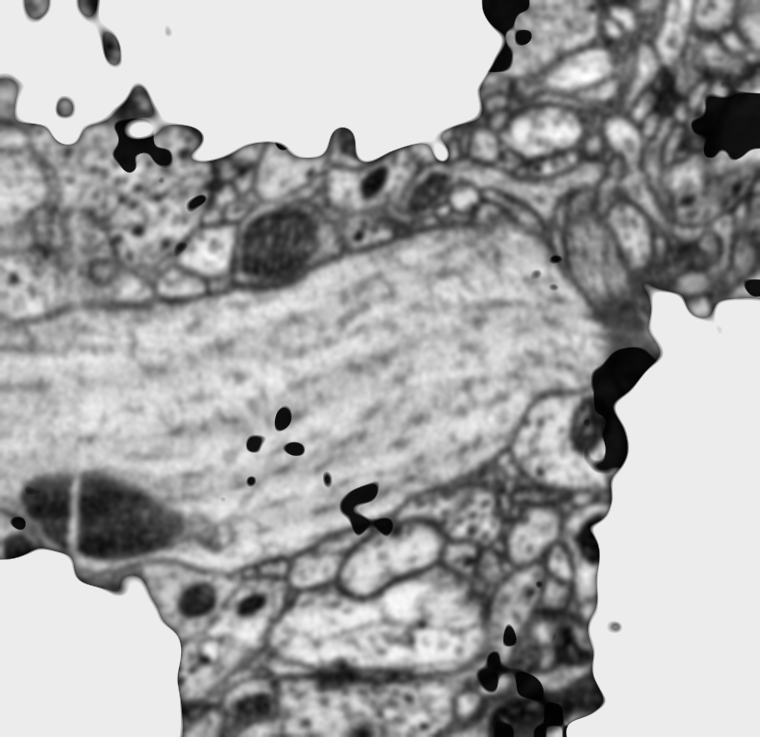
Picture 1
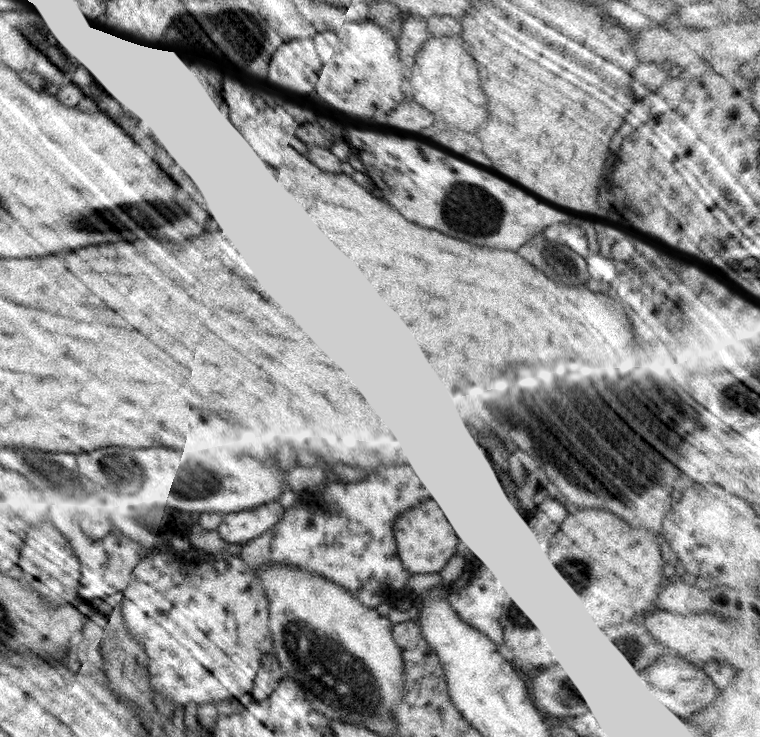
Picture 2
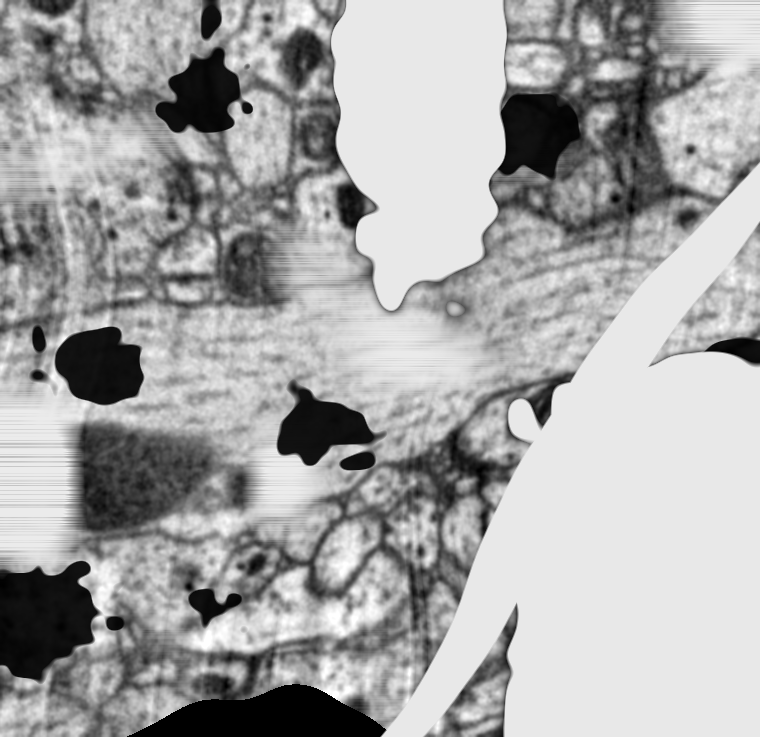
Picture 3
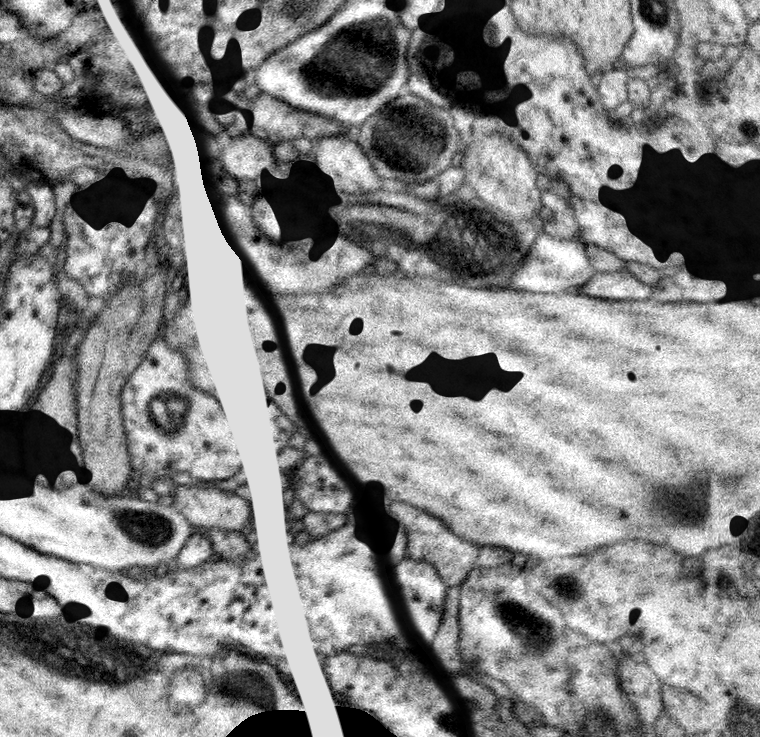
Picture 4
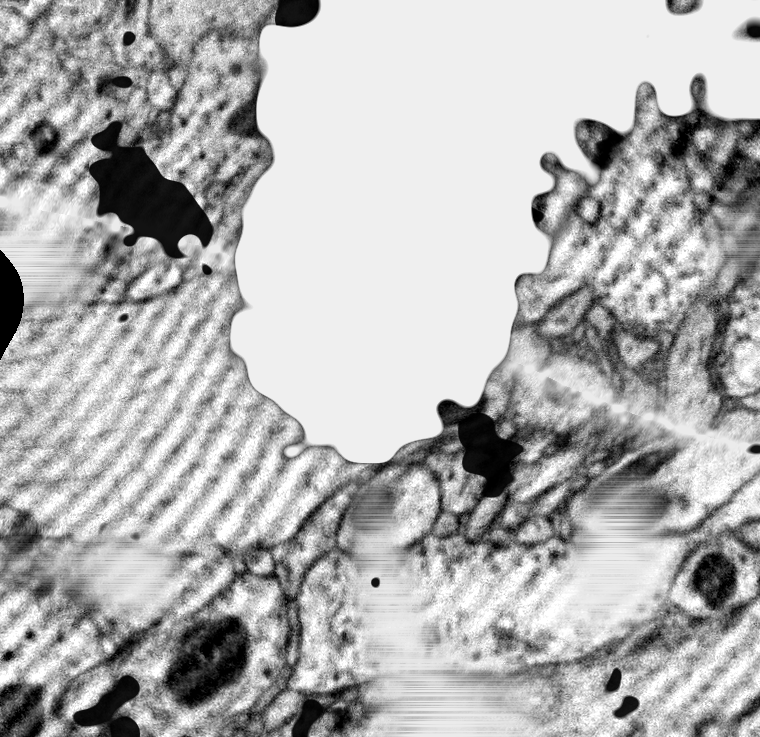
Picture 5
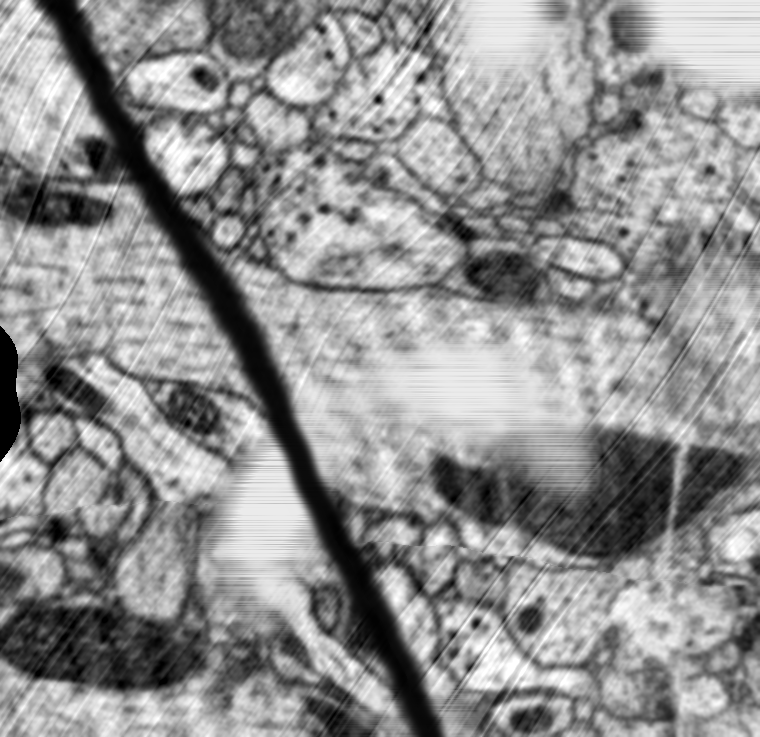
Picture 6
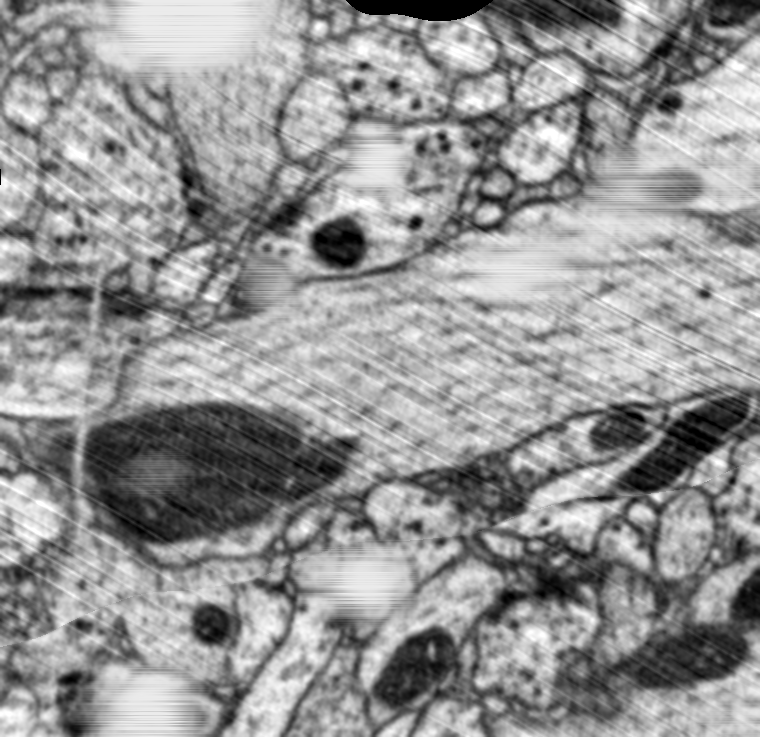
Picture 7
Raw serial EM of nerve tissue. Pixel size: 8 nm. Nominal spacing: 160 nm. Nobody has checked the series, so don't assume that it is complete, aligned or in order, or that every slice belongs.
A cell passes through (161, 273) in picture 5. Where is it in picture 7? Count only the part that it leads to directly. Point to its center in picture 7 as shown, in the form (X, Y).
(217, 289)

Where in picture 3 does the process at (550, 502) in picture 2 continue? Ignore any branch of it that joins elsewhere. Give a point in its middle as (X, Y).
(382, 599)

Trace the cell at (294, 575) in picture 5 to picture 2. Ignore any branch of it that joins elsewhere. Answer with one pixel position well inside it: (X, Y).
(426, 539)

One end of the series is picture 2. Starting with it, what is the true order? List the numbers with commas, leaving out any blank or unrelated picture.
2, 7, 6, 3, 1, 4, 5

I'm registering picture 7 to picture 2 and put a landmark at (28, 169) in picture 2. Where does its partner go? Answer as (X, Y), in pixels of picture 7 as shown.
(725, 131)

